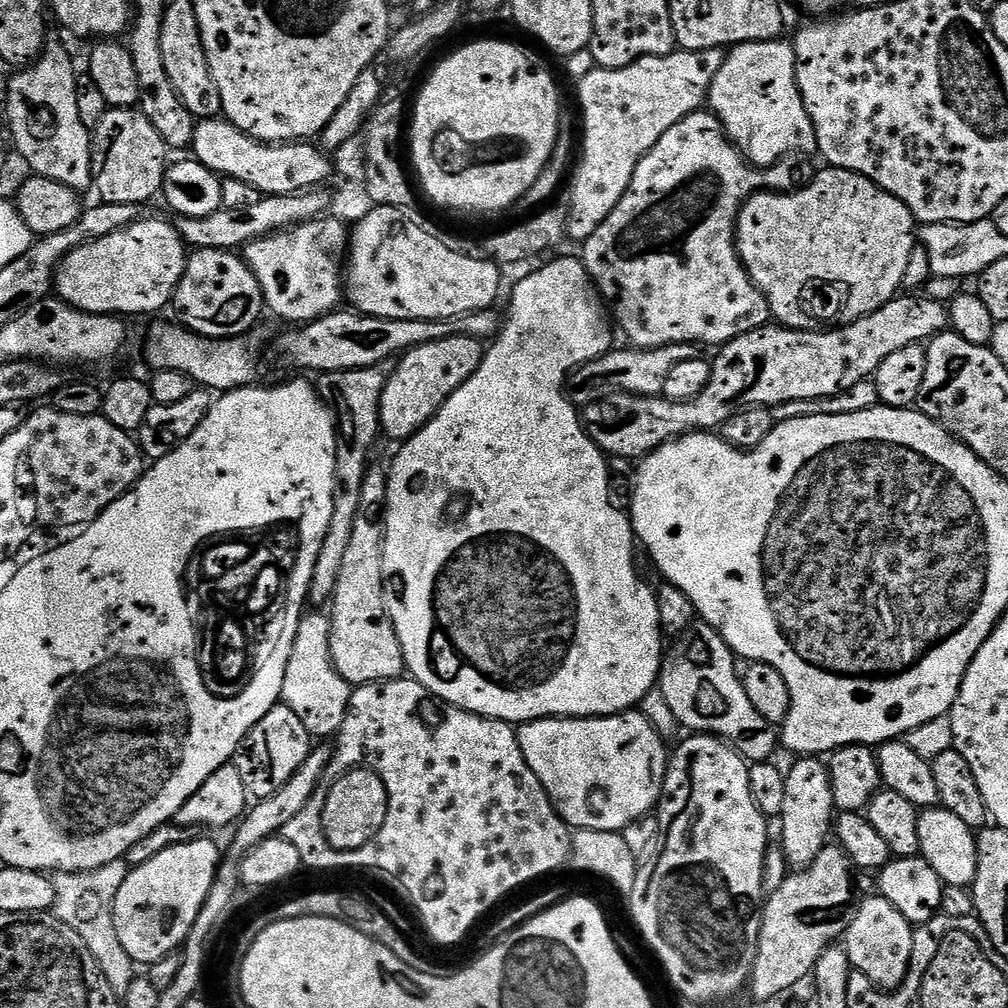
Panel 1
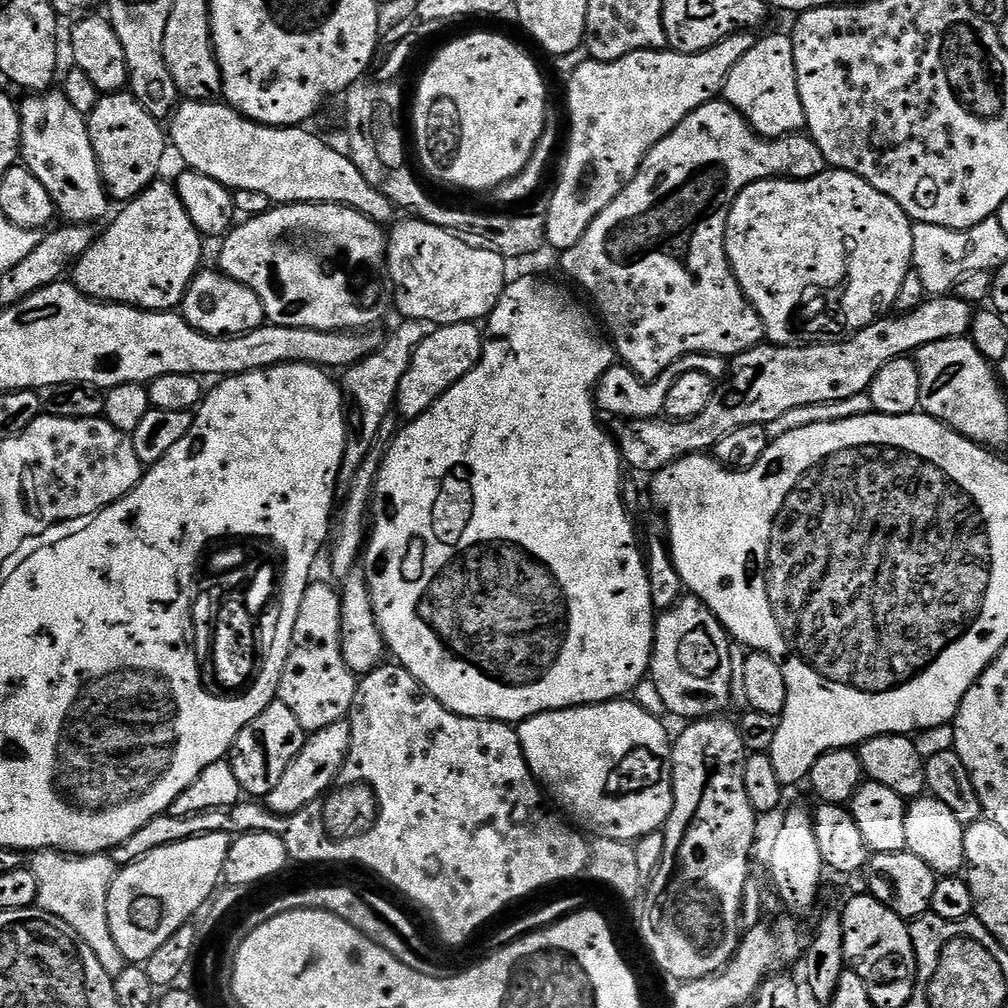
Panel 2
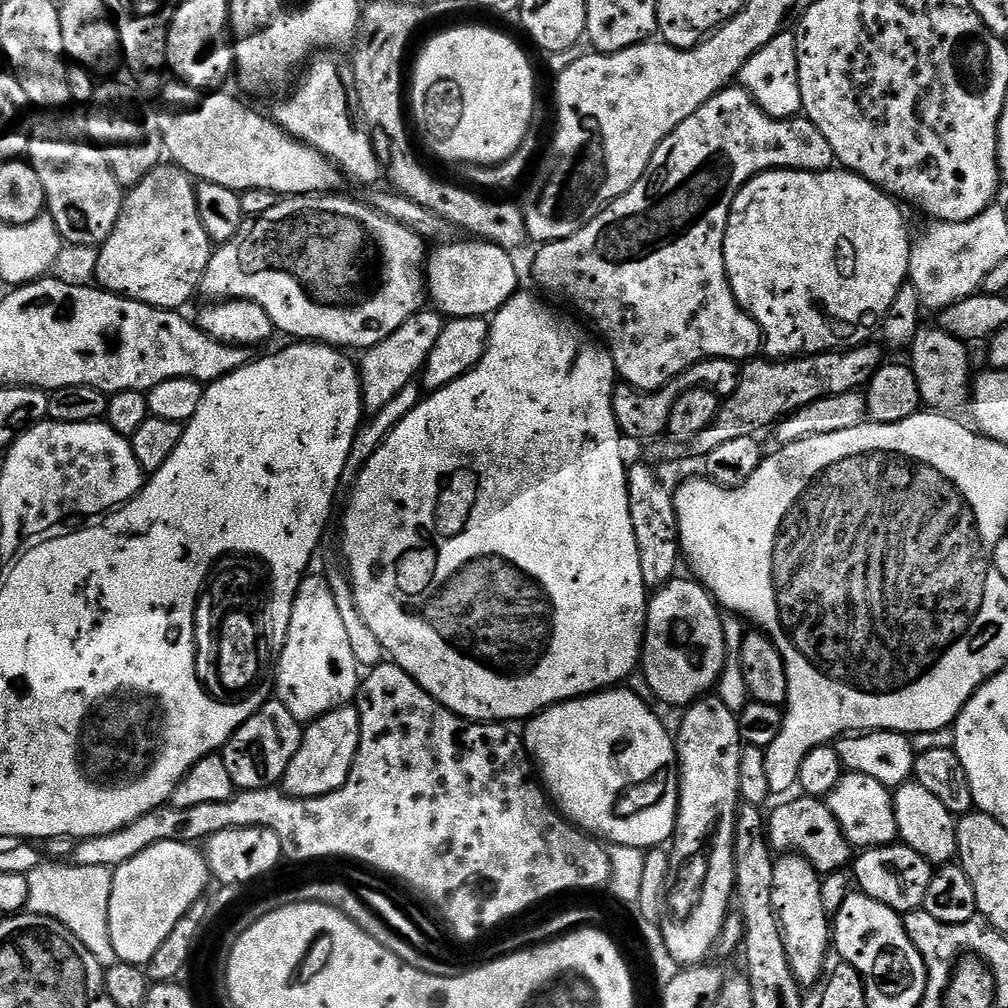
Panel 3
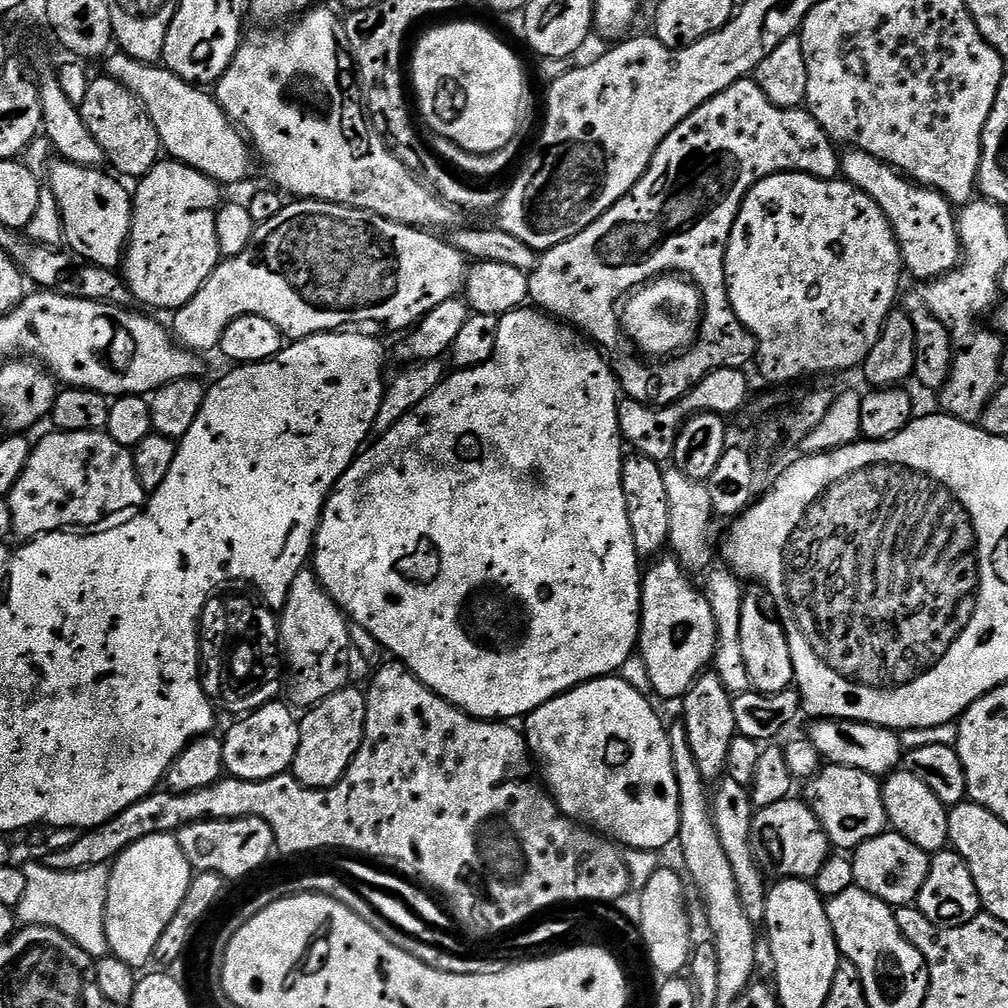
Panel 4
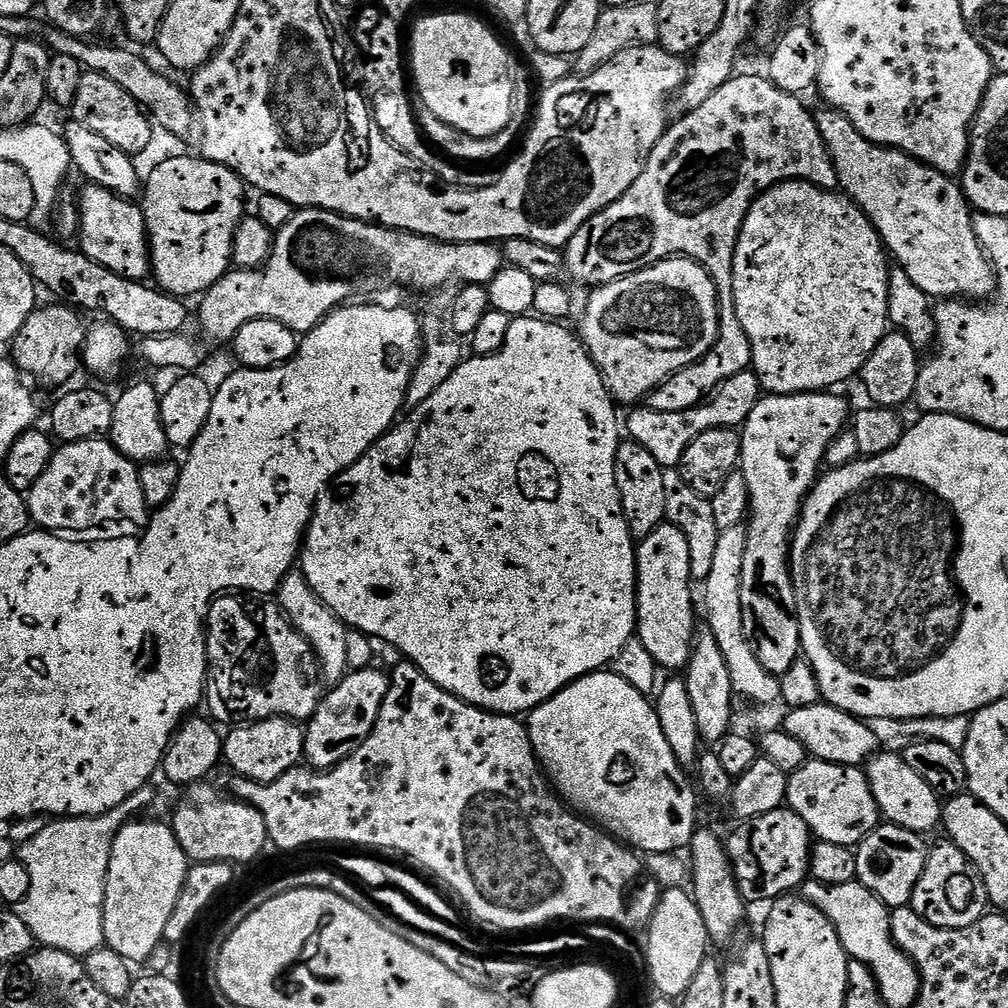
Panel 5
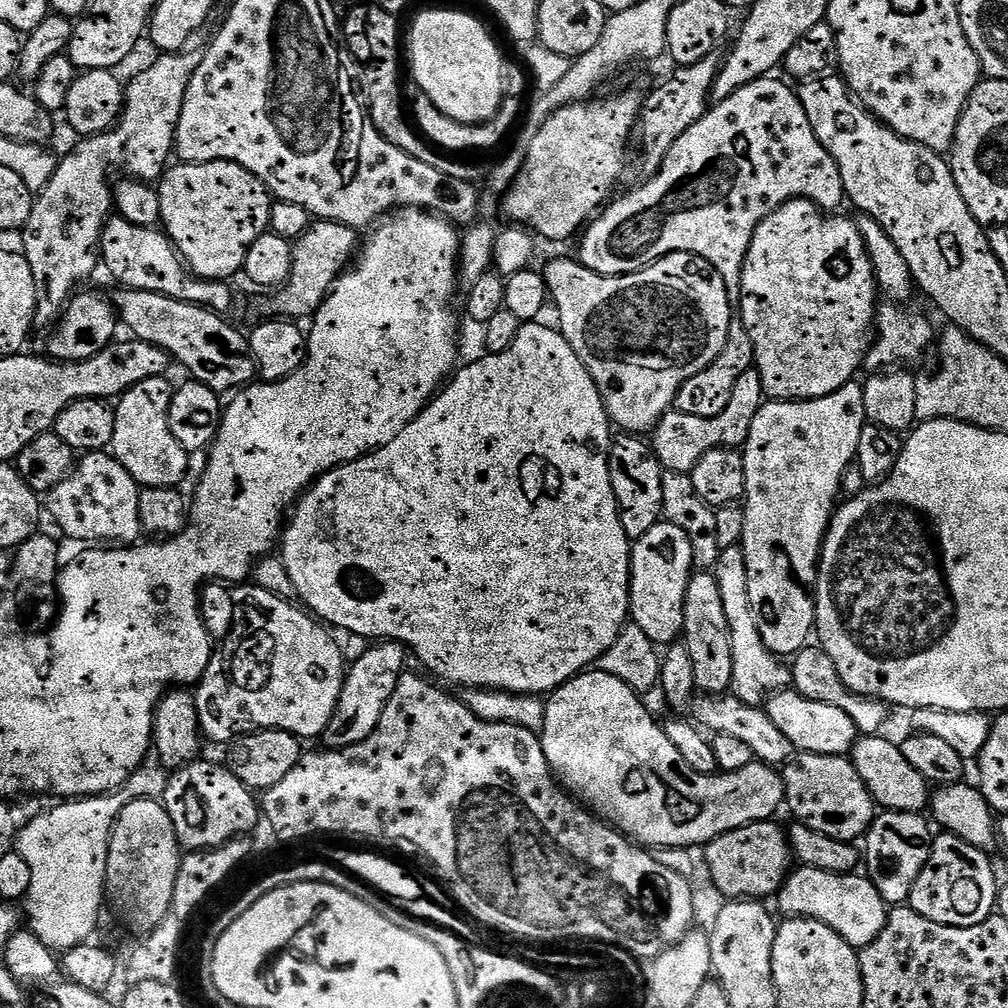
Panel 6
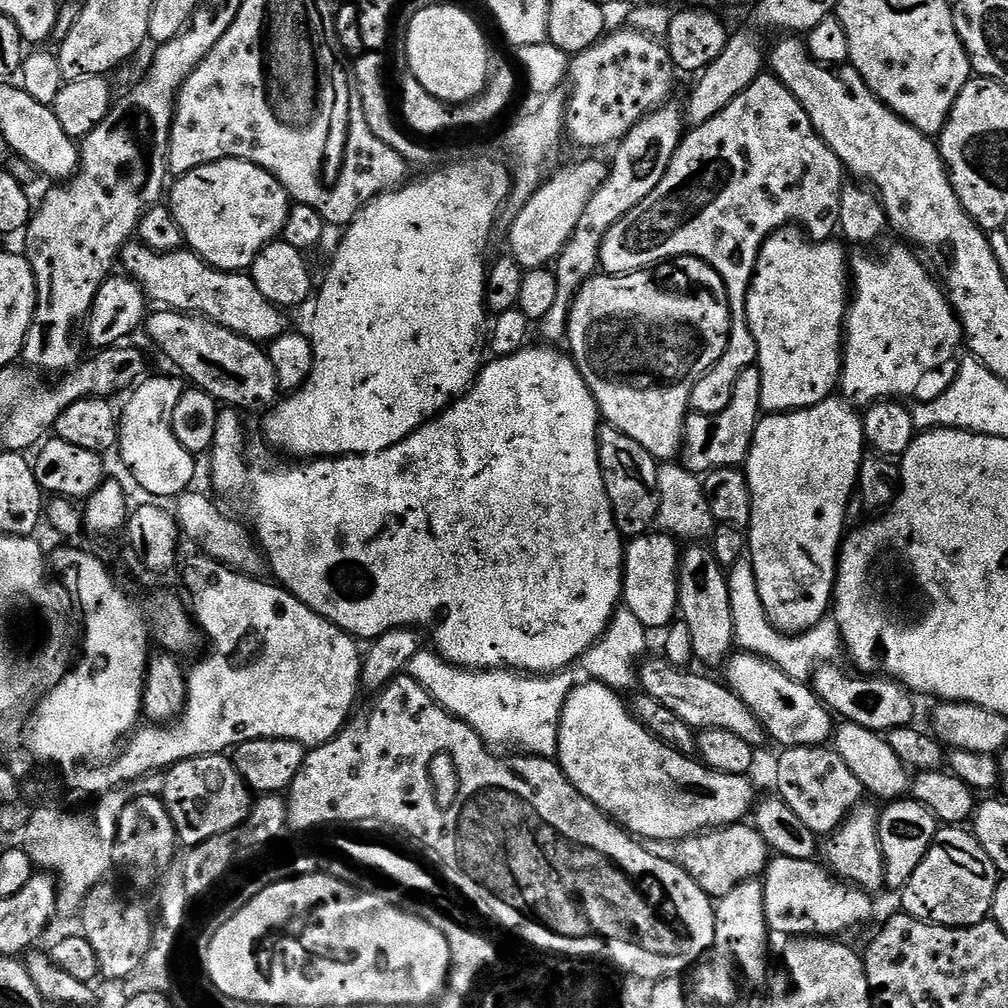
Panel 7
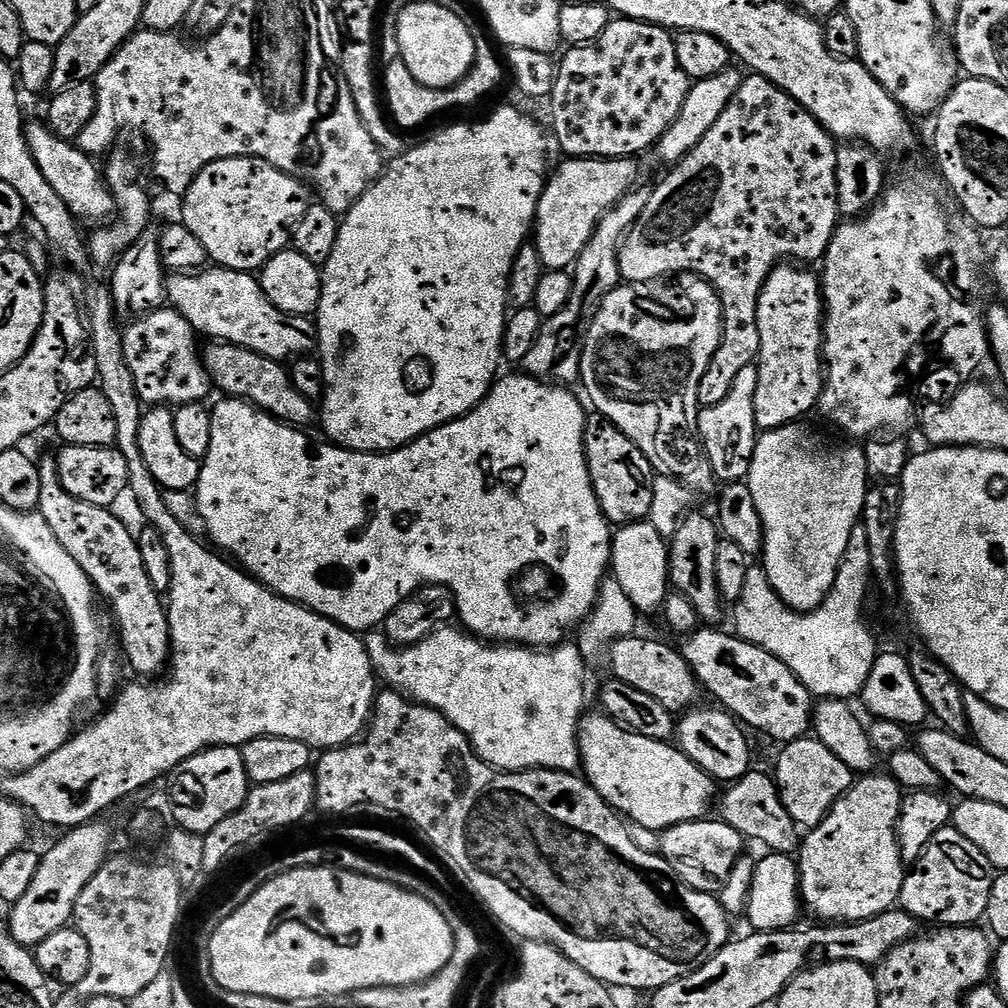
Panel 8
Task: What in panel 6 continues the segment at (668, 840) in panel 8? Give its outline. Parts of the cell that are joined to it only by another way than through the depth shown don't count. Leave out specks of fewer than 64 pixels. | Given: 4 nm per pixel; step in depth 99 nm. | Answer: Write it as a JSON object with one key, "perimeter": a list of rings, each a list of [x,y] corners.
{"perimeter":[[[772,820],[730,830],[703,845],[702,852],[713,886],[728,900],[763,901],[764,896],[775,897],[784,885],[794,860],[792,849],[788,847],[787,831]]]}

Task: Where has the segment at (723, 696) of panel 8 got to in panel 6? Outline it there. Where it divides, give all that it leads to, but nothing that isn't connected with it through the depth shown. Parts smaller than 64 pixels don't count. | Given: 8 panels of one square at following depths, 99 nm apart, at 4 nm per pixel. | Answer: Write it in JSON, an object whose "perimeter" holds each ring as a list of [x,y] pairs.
{"perimeter":[[[785,690],[774,692],[766,701],[766,711],[770,722],[790,738],[793,749],[800,752],[813,752],[819,756],[848,756],[852,745],[858,739],[856,724],[838,706],[826,706],[826,702],[814,702],[801,692]]]}

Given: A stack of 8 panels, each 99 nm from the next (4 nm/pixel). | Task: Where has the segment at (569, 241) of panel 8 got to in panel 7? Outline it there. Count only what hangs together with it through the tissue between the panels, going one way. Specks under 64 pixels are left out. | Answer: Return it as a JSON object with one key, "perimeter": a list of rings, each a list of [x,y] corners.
{"perimeter":[[[580,160],[577,164],[568,164],[545,179],[536,193],[519,205],[516,217],[508,228],[508,248],[511,256],[520,263],[521,268],[531,270],[551,265],[566,246],[574,226],[578,226],[578,218],[582,218],[582,210],[586,210],[586,202],[606,182],[609,165],[600,160]]]}

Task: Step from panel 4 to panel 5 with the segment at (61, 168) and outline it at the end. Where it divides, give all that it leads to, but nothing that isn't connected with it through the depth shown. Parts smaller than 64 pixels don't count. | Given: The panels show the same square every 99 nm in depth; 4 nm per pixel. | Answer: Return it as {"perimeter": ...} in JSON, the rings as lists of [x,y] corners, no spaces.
{"perimeter":[[[88,184],[80,192],[79,251],[85,252],[98,266],[121,273],[127,280],[149,279],[152,271],[152,253],[148,250],[148,227],[144,210],[139,203],[123,200],[97,184]]]}

